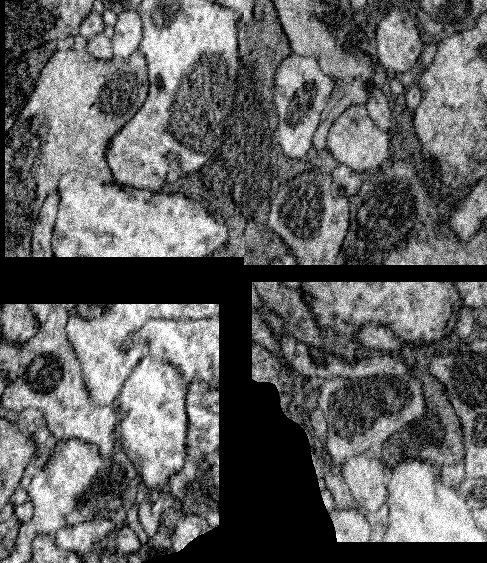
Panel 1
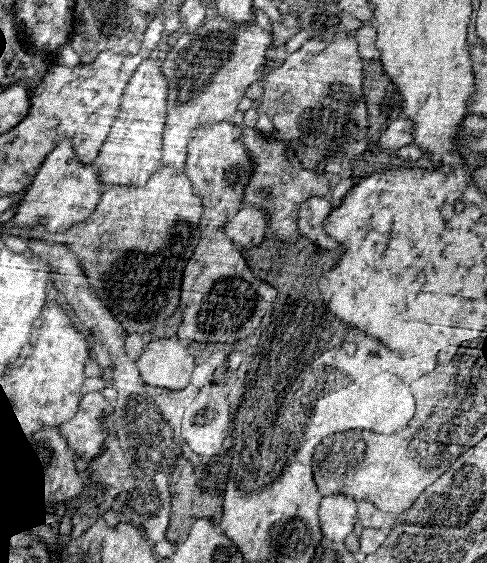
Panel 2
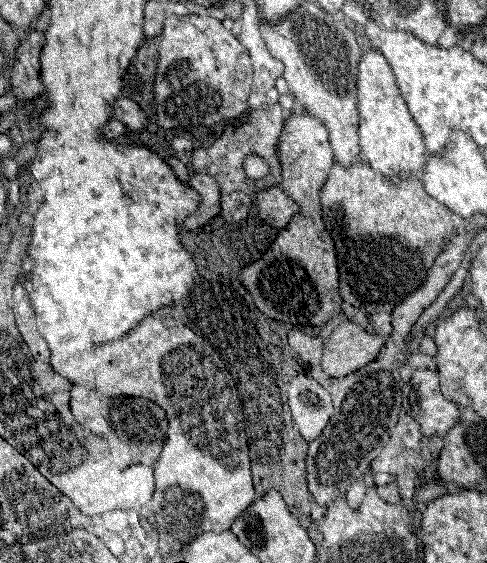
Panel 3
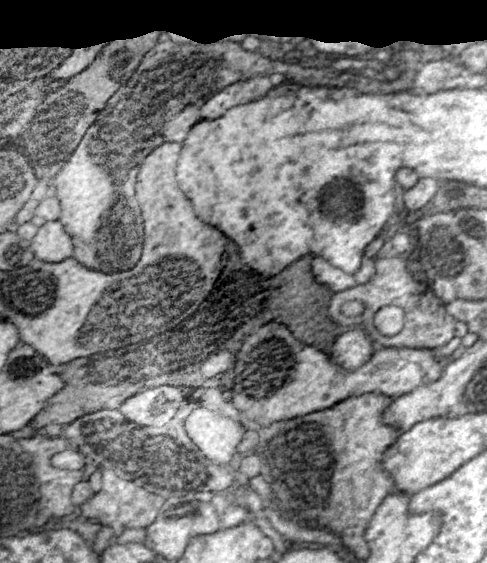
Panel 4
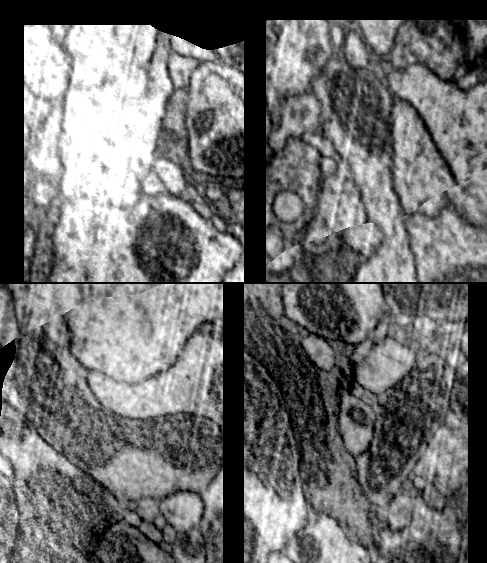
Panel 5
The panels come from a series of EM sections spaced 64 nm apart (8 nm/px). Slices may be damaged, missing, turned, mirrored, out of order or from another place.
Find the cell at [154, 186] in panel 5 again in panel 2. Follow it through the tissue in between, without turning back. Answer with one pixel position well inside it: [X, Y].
[410, 153]

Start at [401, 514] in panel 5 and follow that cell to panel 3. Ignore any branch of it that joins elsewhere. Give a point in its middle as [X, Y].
[357, 492]

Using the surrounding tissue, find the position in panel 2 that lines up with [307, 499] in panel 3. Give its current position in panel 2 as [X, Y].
[164, 534]

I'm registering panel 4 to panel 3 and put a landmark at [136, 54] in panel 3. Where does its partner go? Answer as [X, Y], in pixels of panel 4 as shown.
[483, 184]

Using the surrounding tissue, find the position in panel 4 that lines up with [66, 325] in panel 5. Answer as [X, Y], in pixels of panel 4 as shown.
[223, 112]

